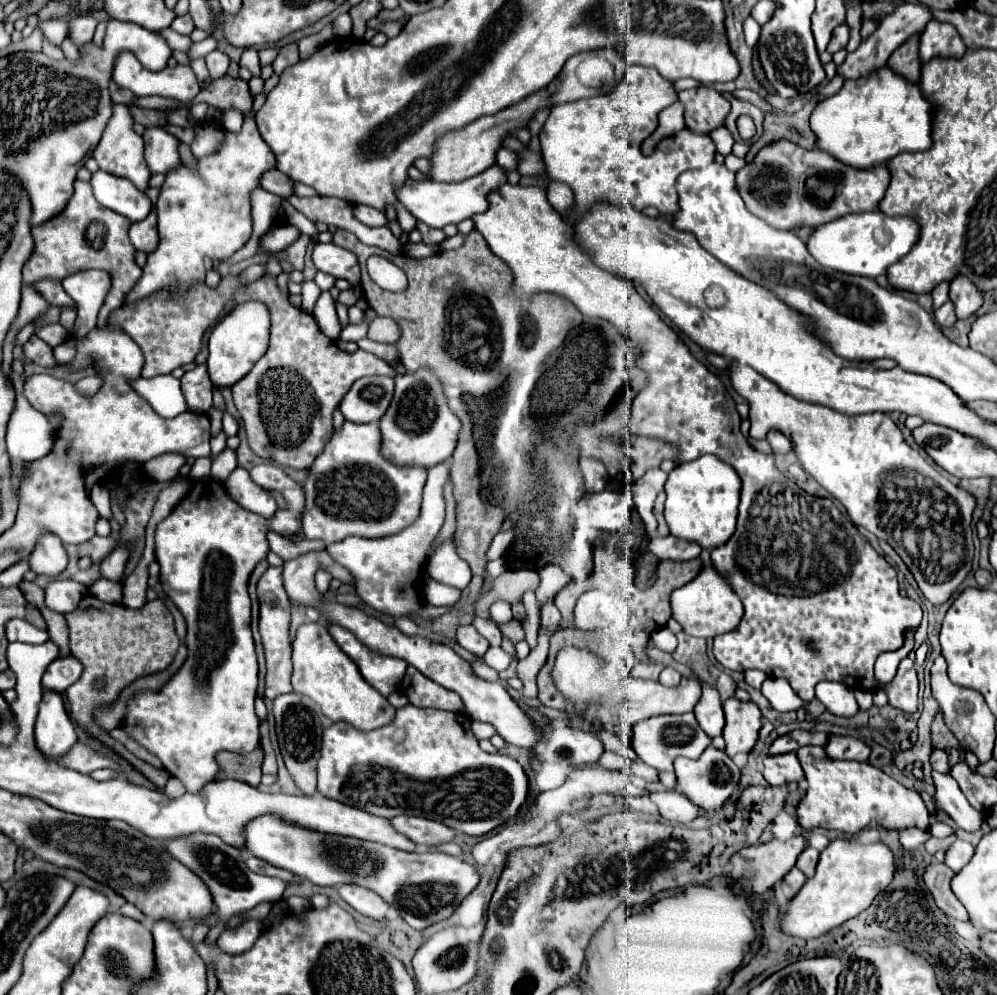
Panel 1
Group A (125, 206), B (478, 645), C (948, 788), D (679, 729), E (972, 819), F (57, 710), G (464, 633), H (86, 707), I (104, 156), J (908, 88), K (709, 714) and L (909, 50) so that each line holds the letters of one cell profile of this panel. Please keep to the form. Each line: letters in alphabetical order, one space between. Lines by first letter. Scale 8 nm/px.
A
B G
C E
D
F
H
I
J
K
L

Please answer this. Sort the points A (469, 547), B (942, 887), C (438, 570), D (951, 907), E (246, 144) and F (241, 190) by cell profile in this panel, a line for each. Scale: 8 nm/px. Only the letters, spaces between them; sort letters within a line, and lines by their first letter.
A
B D
C
E F

